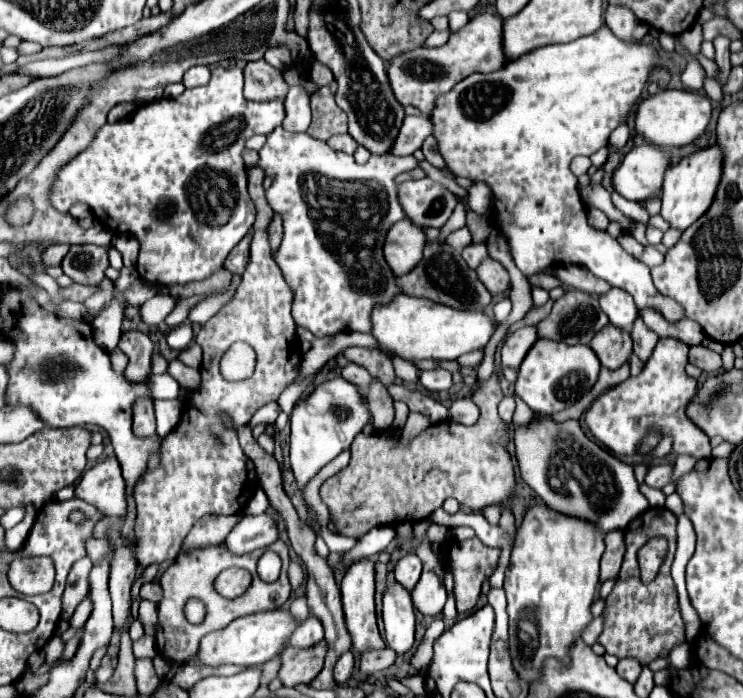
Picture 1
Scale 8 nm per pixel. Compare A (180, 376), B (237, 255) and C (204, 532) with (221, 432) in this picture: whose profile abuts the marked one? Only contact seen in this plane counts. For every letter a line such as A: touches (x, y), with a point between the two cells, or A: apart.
A: touches (200, 382)
B: touches (249, 253)
C: touches (206, 515)

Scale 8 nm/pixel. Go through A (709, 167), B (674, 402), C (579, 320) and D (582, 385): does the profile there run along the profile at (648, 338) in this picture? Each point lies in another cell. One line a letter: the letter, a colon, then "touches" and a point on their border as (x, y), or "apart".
A: apart
B: touches (652, 351)
C: apart
D: apart

